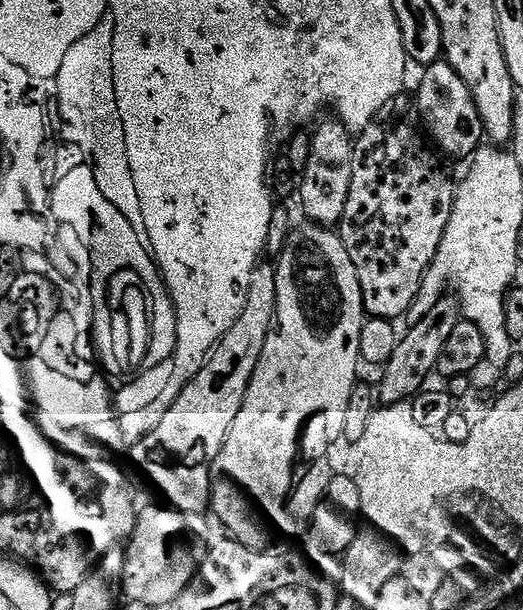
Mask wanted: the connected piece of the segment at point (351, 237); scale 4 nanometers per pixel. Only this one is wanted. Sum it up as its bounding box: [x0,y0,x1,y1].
[339,123,455,322]

